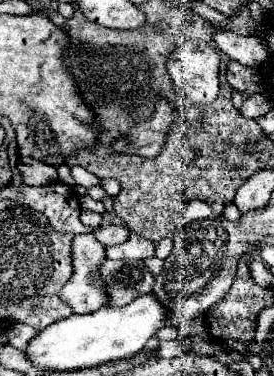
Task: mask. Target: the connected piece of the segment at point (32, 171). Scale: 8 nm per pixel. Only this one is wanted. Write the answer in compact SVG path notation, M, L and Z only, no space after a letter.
M21 157L17 169L21 171L23 181L27 185L45 185L59 181L59 175L53 165L43 165L43 161L35 161L33 157Z

